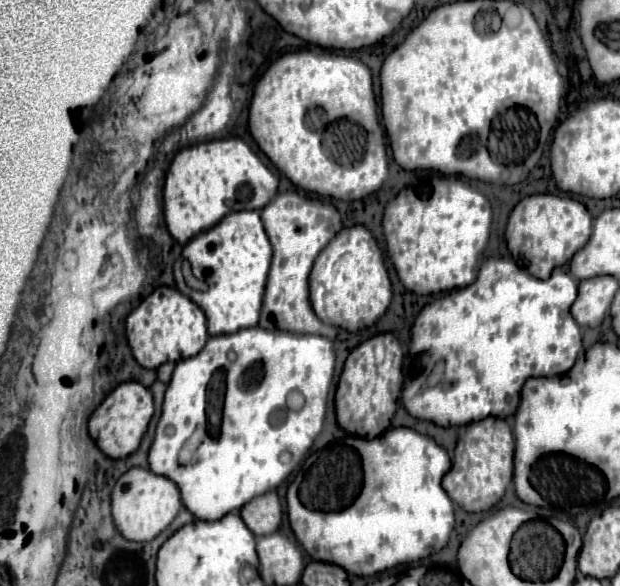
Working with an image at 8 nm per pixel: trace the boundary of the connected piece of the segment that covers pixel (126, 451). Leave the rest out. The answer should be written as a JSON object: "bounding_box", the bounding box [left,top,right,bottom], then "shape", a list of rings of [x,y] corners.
{"bounding_box":[89,382,153,460],"shape":[[[123,382],[119,384],[107,398],[97,406],[97,410],[89,418],[89,434],[95,444],[113,460],[127,458],[133,454],[147,430],[147,424],[153,416],[153,396],[139,382]]]}

